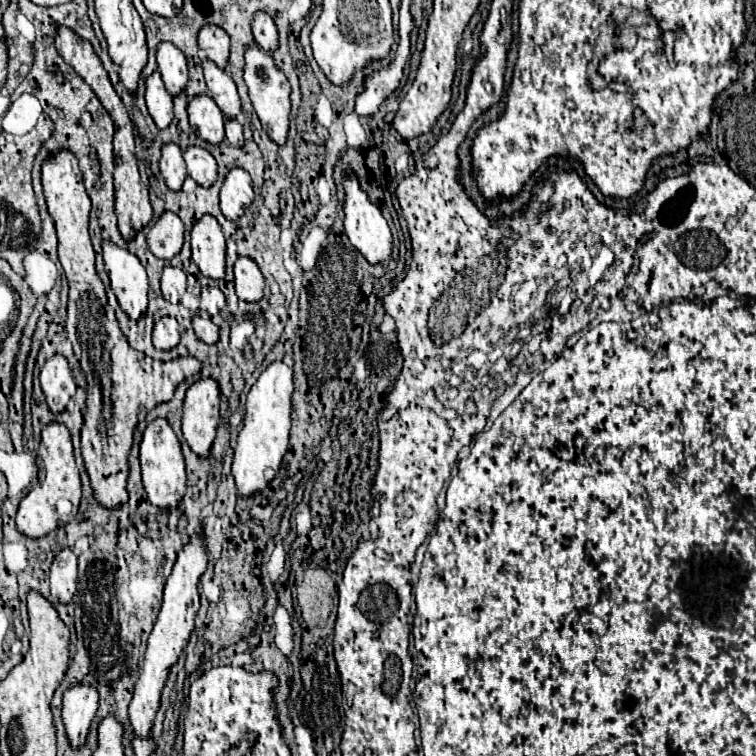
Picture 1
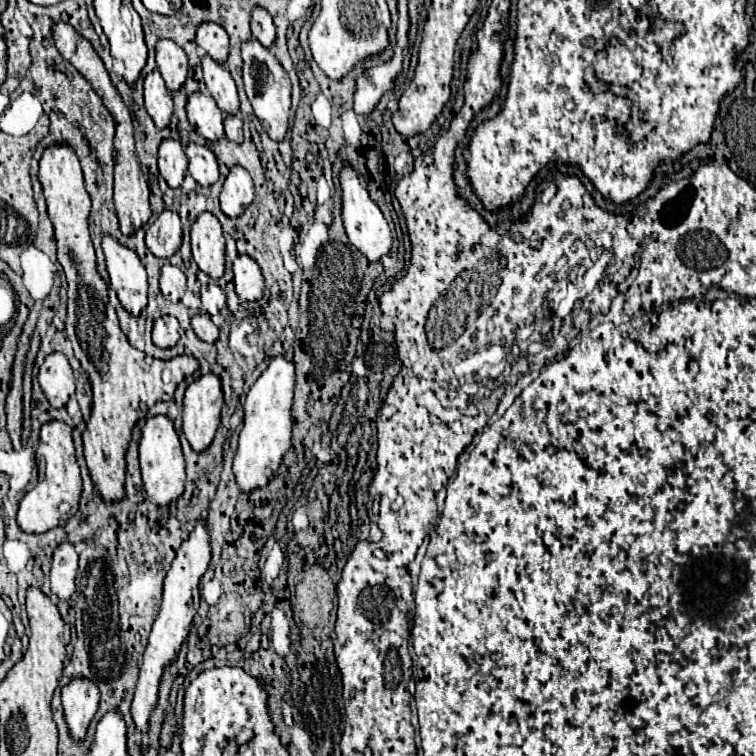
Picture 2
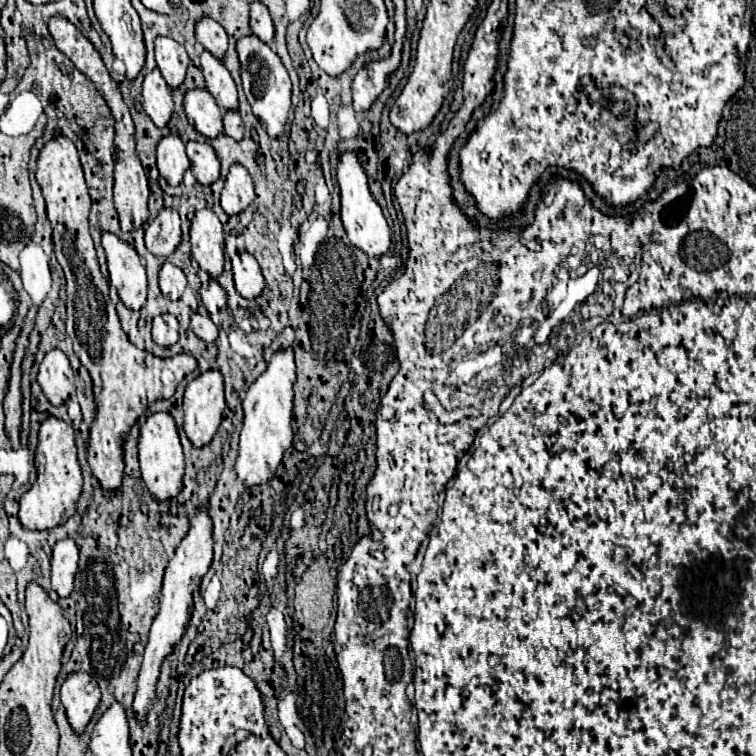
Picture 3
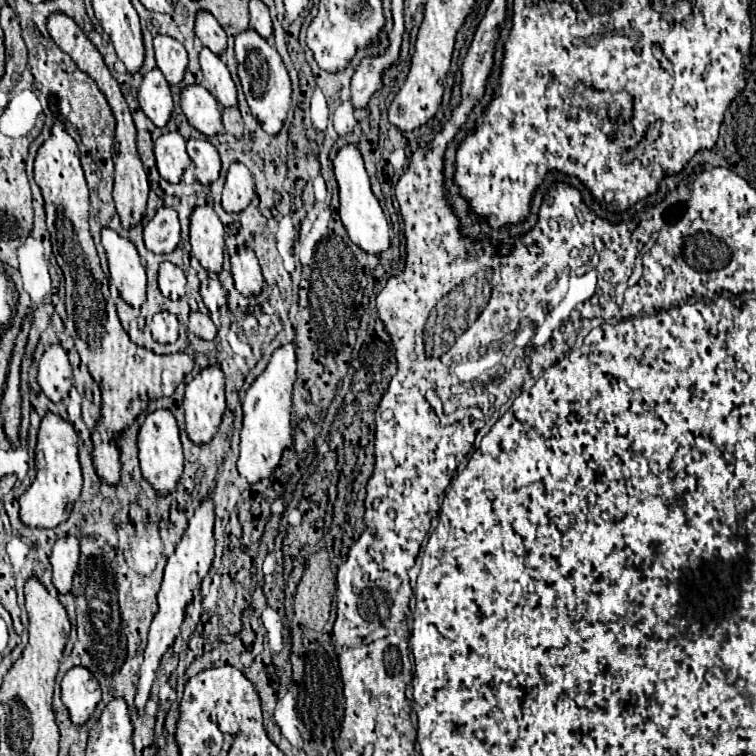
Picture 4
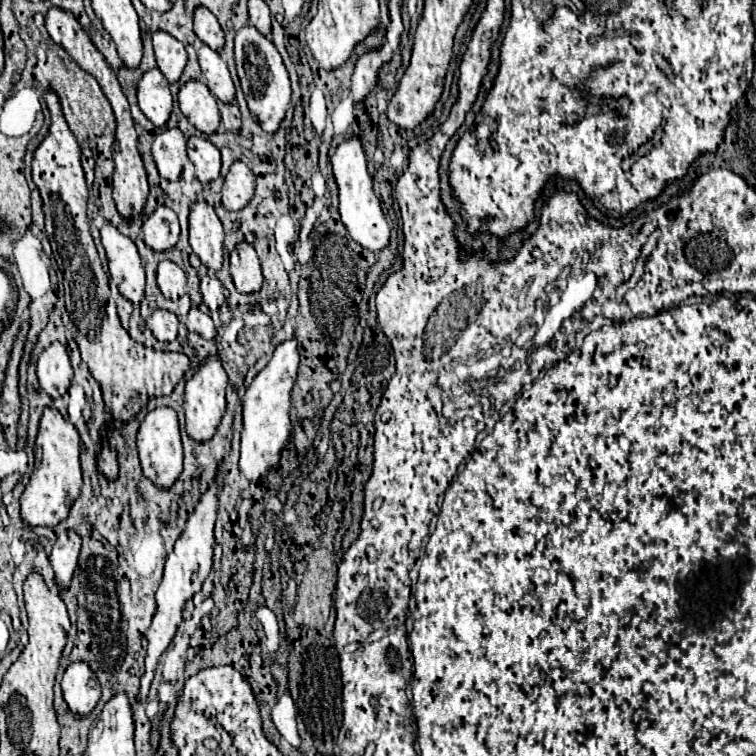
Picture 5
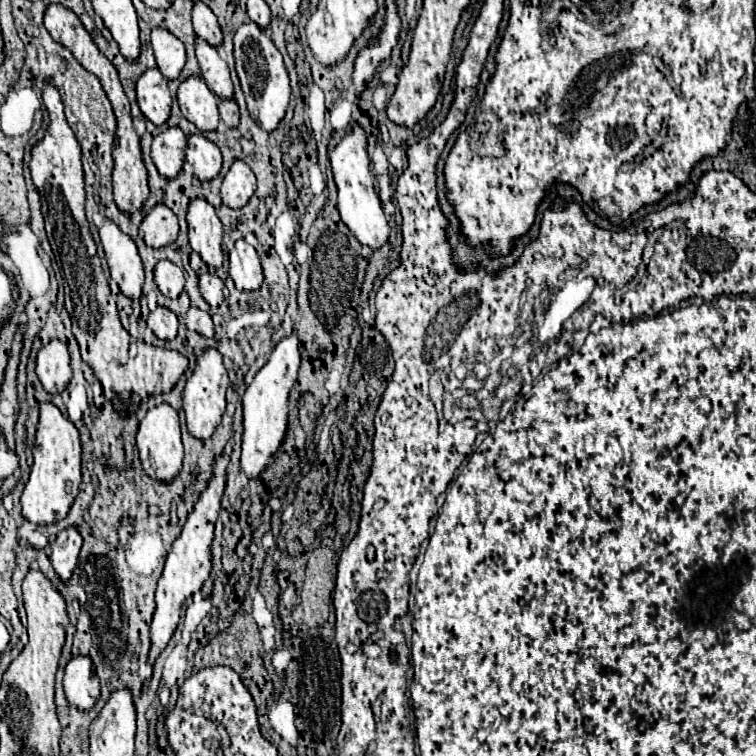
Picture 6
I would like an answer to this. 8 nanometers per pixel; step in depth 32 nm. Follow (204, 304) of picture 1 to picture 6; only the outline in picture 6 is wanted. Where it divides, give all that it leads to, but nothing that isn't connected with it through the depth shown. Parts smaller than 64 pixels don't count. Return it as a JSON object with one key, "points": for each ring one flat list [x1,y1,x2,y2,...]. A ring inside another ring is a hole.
{"points":[[206,272,200,276,200,292,210,306,218,306,224,302,224,288,224,282,216,274]]}

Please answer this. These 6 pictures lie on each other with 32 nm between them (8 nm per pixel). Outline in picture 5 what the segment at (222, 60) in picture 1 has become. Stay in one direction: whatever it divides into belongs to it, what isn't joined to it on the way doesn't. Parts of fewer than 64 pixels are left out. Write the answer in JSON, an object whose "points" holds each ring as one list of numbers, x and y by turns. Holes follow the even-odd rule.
{"points":[[204,6,196,8,196,12,194,12,194,32,212,50,220,50,224,46,224,32,222,32,222,28,220,28,216,16,208,8,204,8]]}

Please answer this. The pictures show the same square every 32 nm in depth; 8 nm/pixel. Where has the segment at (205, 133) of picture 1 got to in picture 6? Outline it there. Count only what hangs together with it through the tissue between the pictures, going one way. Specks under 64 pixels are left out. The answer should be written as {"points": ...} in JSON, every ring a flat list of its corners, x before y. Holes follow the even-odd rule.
{"points":[[190,76,178,88,178,104,182,114,200,130,216,130,220,124,218,96,208,88,204,78]]}

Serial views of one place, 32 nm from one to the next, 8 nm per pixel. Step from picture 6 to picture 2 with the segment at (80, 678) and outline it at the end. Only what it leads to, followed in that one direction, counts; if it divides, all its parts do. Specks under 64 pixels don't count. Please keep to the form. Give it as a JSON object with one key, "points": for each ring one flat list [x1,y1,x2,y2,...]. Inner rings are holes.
{"points":[[76,676,62,688,64,718,68,722,70,734,76,740,84,738,86,728,98,710,98,700,100,690,96,688,96,682,90,678]]}

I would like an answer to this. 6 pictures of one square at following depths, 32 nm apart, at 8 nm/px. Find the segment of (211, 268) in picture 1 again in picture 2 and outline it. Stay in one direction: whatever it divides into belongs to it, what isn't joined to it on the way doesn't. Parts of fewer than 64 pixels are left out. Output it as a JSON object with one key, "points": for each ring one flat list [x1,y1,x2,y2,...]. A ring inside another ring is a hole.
{"points":[[202,212,190,230,192,258,198,268,212,278,224,274,224,236,218,218,212,212]]}

